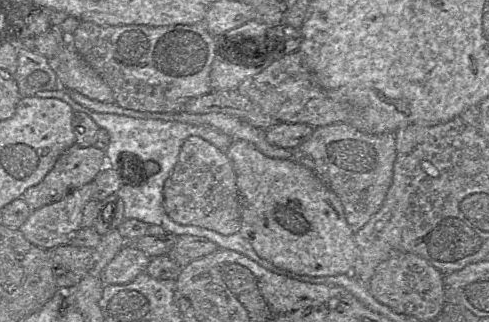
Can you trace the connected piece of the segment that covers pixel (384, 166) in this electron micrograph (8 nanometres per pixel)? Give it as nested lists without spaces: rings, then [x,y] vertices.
[[[348,123],[314,128],[312,135],[293,150],[292,160],[315,173],[342,203],[346,221],[355,233],[379,211],[391,186],[396,141],[394,133],[363,133]]]

